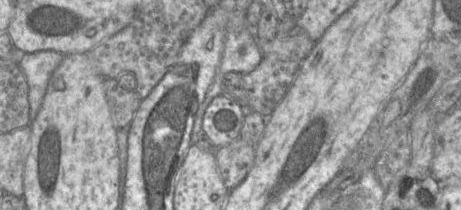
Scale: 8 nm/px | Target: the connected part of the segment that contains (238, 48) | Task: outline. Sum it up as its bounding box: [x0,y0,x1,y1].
[203,31,263,105]

